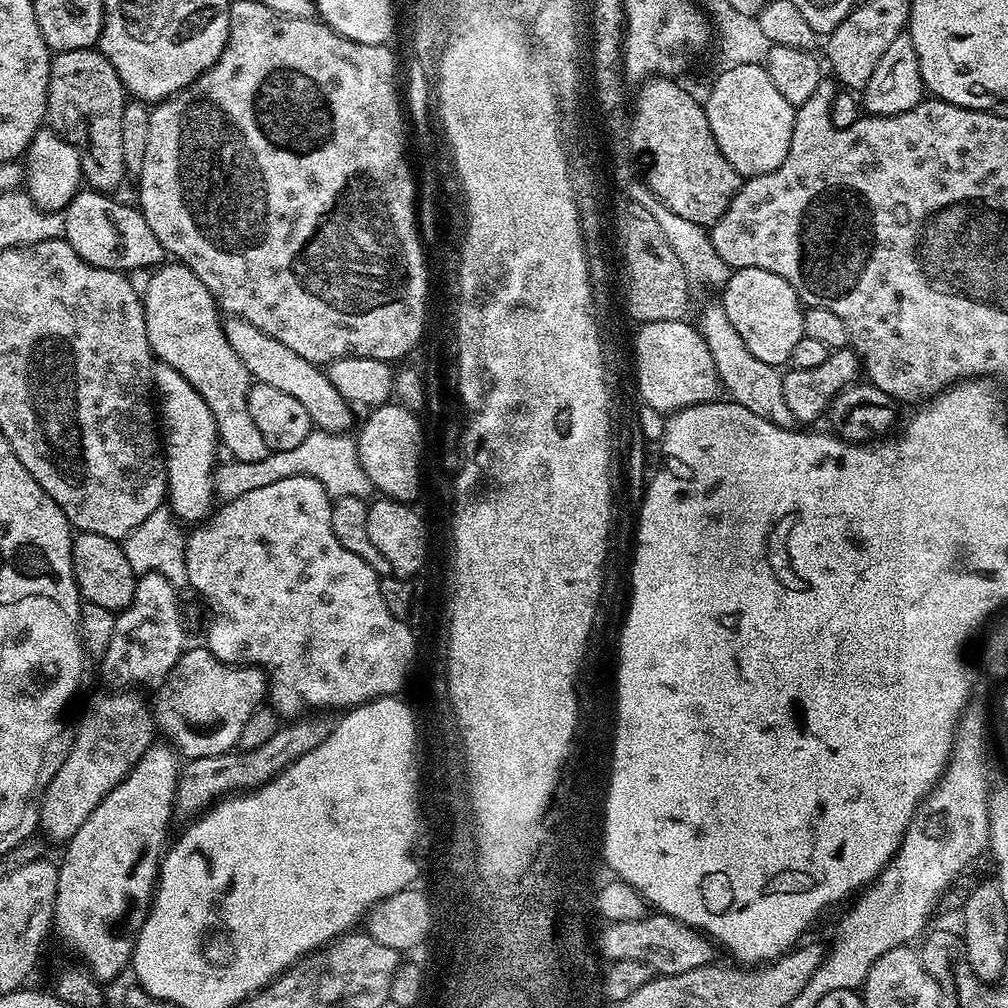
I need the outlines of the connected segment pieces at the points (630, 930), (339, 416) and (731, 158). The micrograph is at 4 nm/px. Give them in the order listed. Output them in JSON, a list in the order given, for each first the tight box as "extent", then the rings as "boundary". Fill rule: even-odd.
[{"extent":[599,914,718,976],"boundary":[[[648,914],[643,920],[609,923],[600,936],[599,955],[605,961],[633,960],[642,962],[653,973],[661,976],[686,974],[686,970],[698,970],[707,964],[717,963],[718,948],[704,933],[663,914]]]},{"extent":[223,316,353,433],"boundary":[[[228,316],[223,321],[226,342],[230,342],[234,354],[242,358],[242,366],[252,376],[253,381],[266,386],[275,386],[278,390],[290,394],[290,398],[305,408],[306,414],[310,414],[313,425],[322,432],[347,433],[352,424],[353,405],[349,404],[338,390],[330,382],[325,369],[318,364],[311,364],[306,358],[298,358],[294,350],[282,346],[278,338],[270,338],[270,334],[262,334],[258,326],[250,326],[250,322],[243,320],[241,316]]]},{"extent":[703,63,796,177],"boundary":[[[763,63],[728,66],[713,82],[703,107],[722,154],[742,177],[760,176],[782,166],[782,158],[790,150],[796,108],[778,94]]]}]

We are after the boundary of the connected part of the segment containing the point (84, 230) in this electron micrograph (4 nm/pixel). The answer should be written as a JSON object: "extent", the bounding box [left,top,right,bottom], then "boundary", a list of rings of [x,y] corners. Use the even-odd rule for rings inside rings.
{"extent":[63,188,166,272],"boundary":[[[84,188],[64,209],[63,239],[74,247],[75,253],[95,268],[131,272],[138,268],[157,267],[166,256],[137,207],[126,206],[111,195]]]}

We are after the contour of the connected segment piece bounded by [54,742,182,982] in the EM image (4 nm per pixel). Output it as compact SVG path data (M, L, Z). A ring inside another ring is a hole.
M164 742L153 743L152 747L142 754L142 758L138 758L138 762L130 770L130 774L126 774L126 778L122 778L122 782L118 782L118 786L114 786L114 790L110 790L110 794L106 794L106 798L102 798L102 802L98 802L98 806L94 806L94 814L90 814L90 818L86 818L86 822L82 822L82 826L78 826L78 834L74 834L66 842L65 848L68 849L64 852L64 861L59 861L58 864L54 932L60 935L60 940L66 947L73 948L84 959L81 960L83 967L87 968L101 982L114 979L123 968L125 971L129 967L136 935L140 933L142 922L148 917L148 906L152 902L152 893L156 887L156 877L160 870L160 857L164 855L166 845L170 840L168 823L171 822L172 812L174 813L176 808L176 780L180 777L181 767L182 760L175 748Z

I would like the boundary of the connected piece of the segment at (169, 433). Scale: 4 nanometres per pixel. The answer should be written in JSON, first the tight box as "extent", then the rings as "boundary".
{"extent":[152,363,217,521],"boundary":[[[153,363],[152,387],[158,397],[158,428],[162,433],[164,469],[168,471],[167,507],[177,521],[203,521],[214,508],[212,474],[217,465],[216,419],[210,414],[210,406],[202,402],[202,394],[198,394],[174,366]]]}

